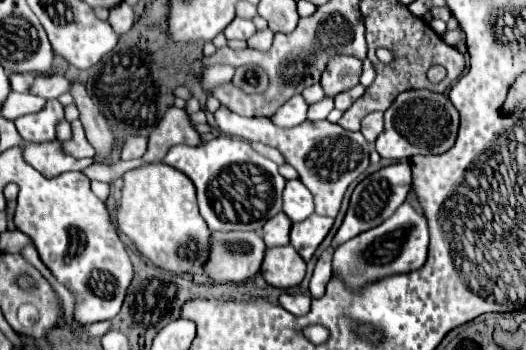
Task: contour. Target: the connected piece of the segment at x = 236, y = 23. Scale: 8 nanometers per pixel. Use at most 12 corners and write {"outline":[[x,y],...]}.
{"outline":[[236,17],[224,29],[226,39],[248,39],[256,27]]}

